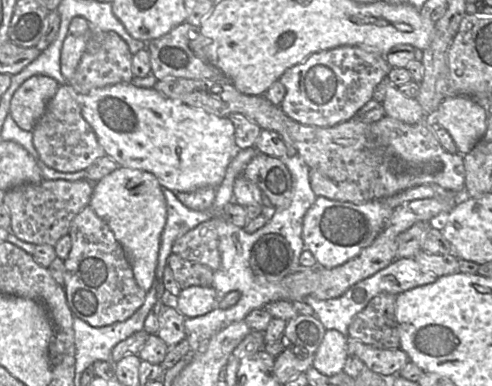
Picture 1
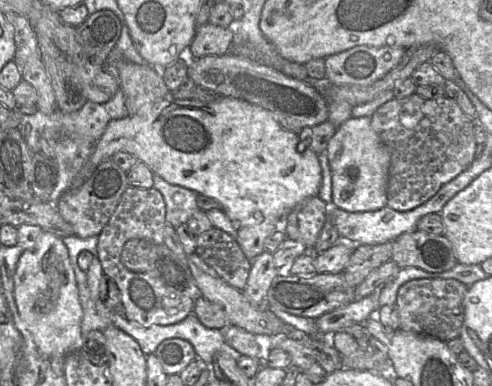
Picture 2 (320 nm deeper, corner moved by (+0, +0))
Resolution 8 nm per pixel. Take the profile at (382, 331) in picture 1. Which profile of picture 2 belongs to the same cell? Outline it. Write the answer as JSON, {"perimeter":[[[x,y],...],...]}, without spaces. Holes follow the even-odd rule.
{"perimeter":[[[415,279],[397,292],[395,307],[399,329],[431,336],[443,341],[459,338],[464,321],[464,297],[468,286],[456,279]]]}

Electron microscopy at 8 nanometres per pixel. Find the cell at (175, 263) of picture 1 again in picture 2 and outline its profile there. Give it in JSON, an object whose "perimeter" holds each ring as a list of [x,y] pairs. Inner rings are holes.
{"perimeter":[[[212,226],[196,236],[195,253],[229,285],[240,291],[244,290],[251,271],[251,261],[243,253],[236,238]]]}

